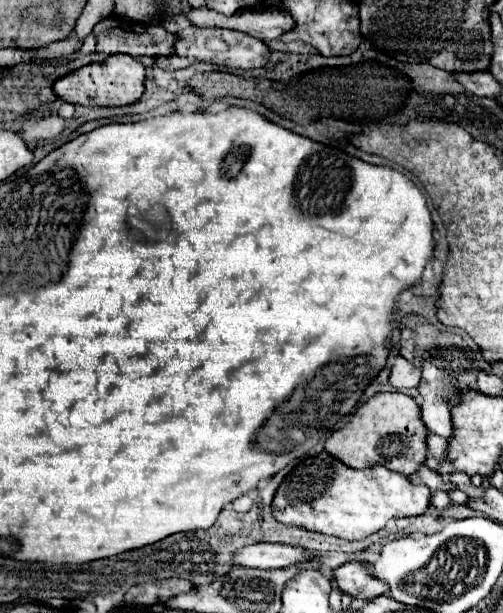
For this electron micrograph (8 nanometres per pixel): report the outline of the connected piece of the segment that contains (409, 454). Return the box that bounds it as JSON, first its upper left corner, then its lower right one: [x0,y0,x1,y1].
[326,392,428,474]

